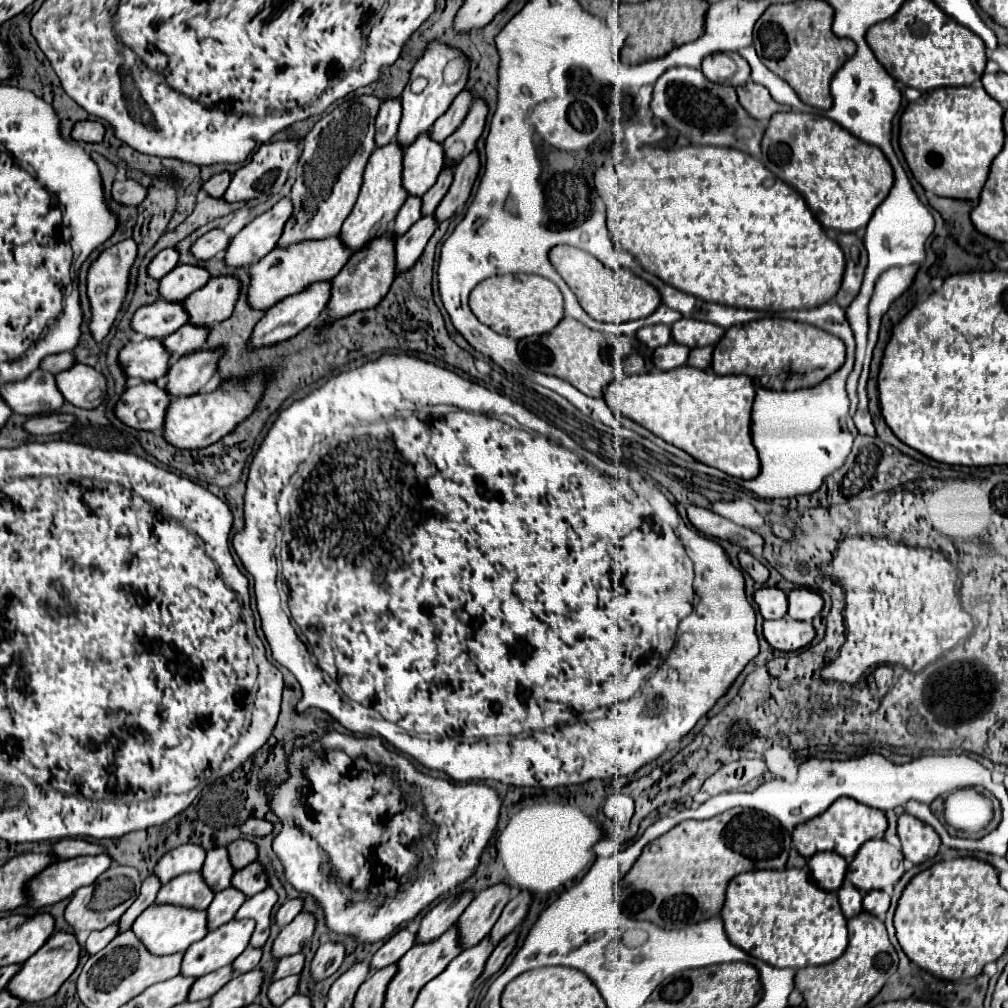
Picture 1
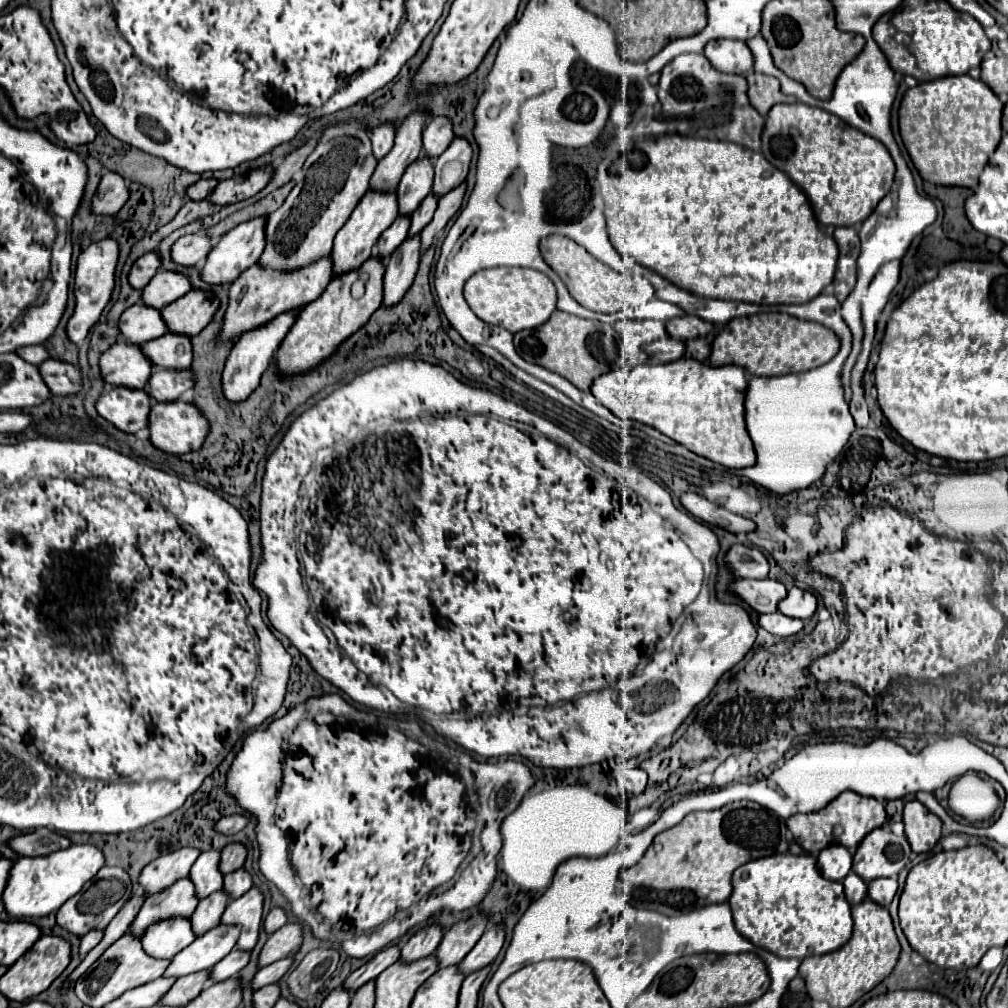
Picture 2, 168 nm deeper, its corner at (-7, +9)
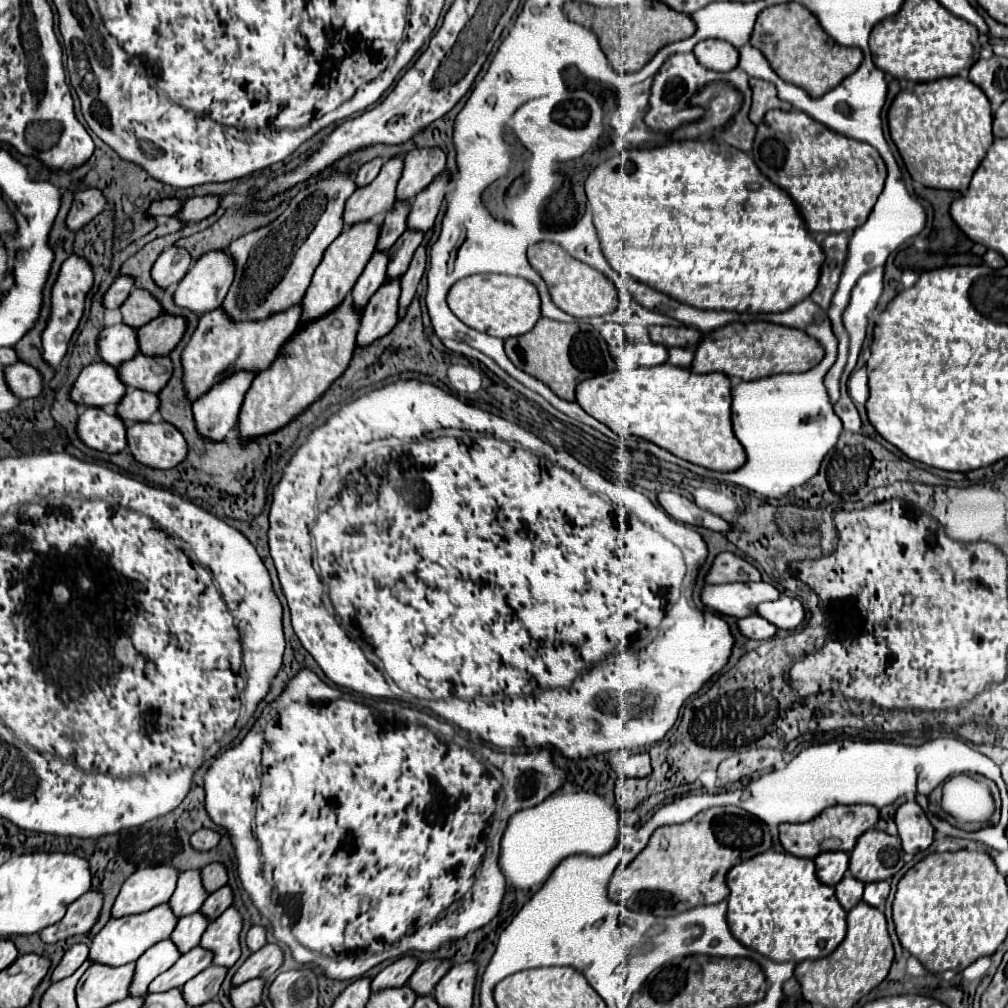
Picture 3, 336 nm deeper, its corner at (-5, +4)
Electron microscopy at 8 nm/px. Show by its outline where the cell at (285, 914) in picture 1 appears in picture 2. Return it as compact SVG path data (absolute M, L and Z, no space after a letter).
M274 907L274 909L266 915L266 919L264 919L264 929L266 929L268 933L274 933L274 931L280 929L282 925L286 925L286 921L288 921L288 913L286 913L282 907Z

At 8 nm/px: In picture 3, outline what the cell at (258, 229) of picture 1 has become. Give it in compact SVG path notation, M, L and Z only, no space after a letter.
M208 252L192 264L174 292L174 304L198 316L222 304L234 280L234 262L226 252Z

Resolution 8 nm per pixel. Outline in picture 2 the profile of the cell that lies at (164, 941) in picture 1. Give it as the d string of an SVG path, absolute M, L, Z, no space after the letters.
M160 919L144 931L142 947L156 959L172 959L196 939L190 919Z

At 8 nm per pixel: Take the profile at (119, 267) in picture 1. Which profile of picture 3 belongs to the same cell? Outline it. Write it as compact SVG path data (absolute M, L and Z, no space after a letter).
M72 254L68 260L62 262L58 278L56 278L56 282L52 286L52 294L50 294L50 318L42 332L42 358L50 368L58 368L58 364L62 362L62 358L68 350L68 342L82 318L84 298L86 298L88 290L92 288L92 282L94 282L92 268L84 258Z

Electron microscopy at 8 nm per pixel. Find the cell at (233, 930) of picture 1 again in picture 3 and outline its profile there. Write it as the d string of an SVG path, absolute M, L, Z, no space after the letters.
M196 946L184 956L180 956L170 970L156 976L150 984L150 992L168 992L172 988L182 988L190 978L194 978L210 964L212 964L212 952L206 952L204 948Z

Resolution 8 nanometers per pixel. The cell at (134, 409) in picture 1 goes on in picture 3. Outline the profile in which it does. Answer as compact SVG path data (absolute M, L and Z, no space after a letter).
M86 408L80 412L78 422L76 422L76 434L78 434L82 444L86 444L88 448L98 450L98 452L116 454L116 452L122 452L126 448L126 426L124 426L124 422L116 414L106 414L104 410L98 410L98 408Z

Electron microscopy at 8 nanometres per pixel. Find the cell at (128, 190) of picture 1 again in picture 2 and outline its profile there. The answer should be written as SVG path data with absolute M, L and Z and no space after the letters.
M106 171L102 175L98 193L92 201L92 207L96 213L114 215L124 207L124 203L128 201L128 195L130 195L130 191L128 191L126 179L114 171Z

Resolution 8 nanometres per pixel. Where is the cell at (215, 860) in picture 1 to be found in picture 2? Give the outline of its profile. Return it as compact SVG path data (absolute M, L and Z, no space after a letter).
M204 851L192 865L190 879L196 885L196 895L200 899L224 887L224 875L220 875L220 867L216 867L216 863L220 863L220 851Z

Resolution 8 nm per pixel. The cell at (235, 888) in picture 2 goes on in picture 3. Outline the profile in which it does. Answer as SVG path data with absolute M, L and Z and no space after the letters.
M224 886L224 888L212 892L212 894L206 898L206 902L202 904L200 912L202 912L208 920L216 920L226 908L230 908L230 904L232 904L232 890L230 890L228 886Z

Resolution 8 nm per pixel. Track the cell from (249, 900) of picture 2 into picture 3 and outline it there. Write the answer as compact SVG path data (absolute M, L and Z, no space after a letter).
M230 906L222 916L208 924L200 946L214 954L214 966L230 968L240 958L240 930L242 916L234 906Z

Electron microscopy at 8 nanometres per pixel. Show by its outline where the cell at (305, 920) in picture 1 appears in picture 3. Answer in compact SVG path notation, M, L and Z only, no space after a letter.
M266 944L236 970L232 976L232 986L240 986L252 978L268 978L282 964L282 950L276 944Z

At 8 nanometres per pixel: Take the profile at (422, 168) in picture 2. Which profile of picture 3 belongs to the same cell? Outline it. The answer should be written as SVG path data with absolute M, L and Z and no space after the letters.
M396 202L394 210L390 210L380 226L380 236L376 242L378 252L386 252L392 248L392 244L402 236L406 230L406 216L410 212L410 202Z

